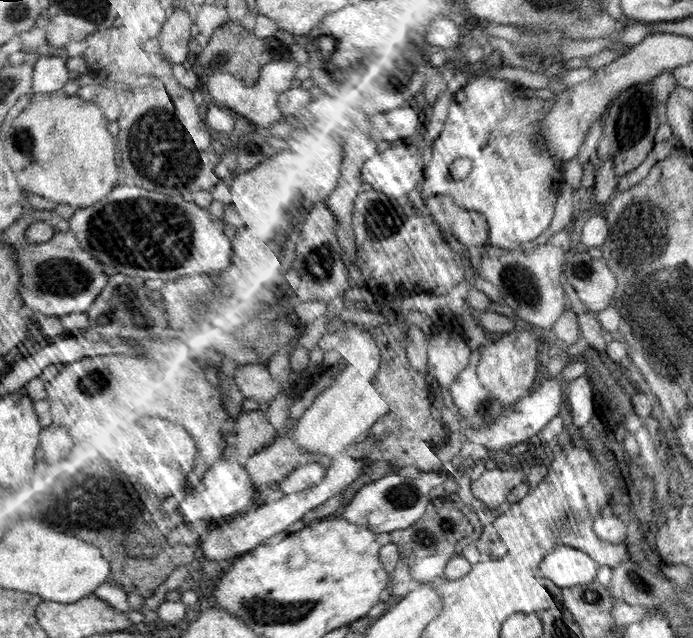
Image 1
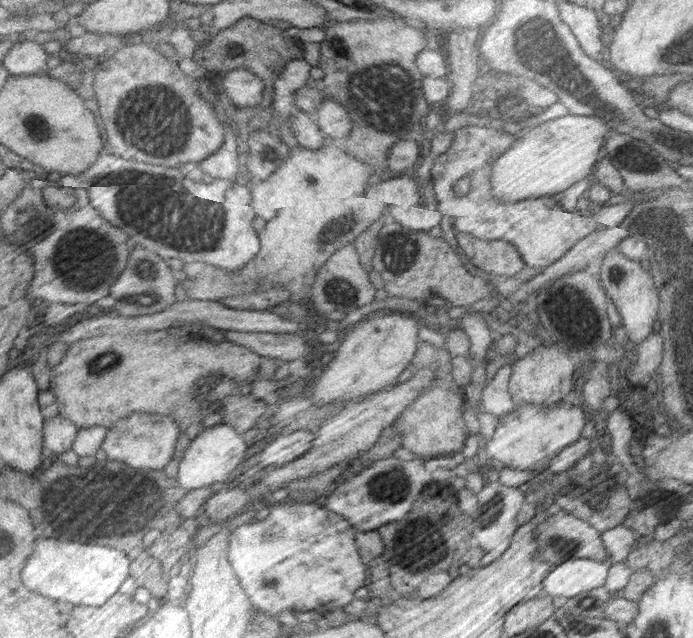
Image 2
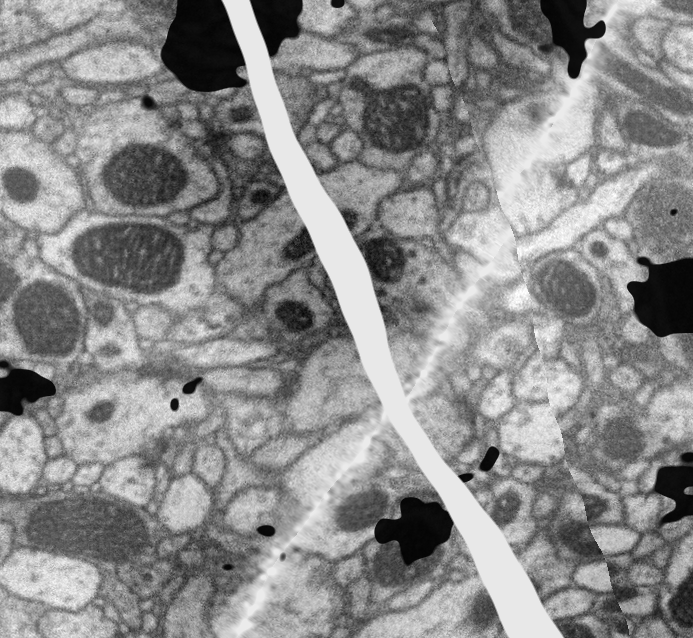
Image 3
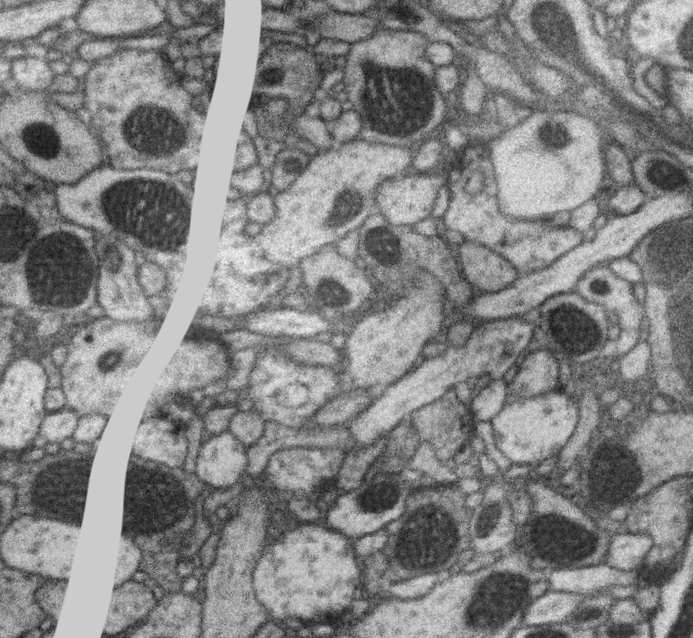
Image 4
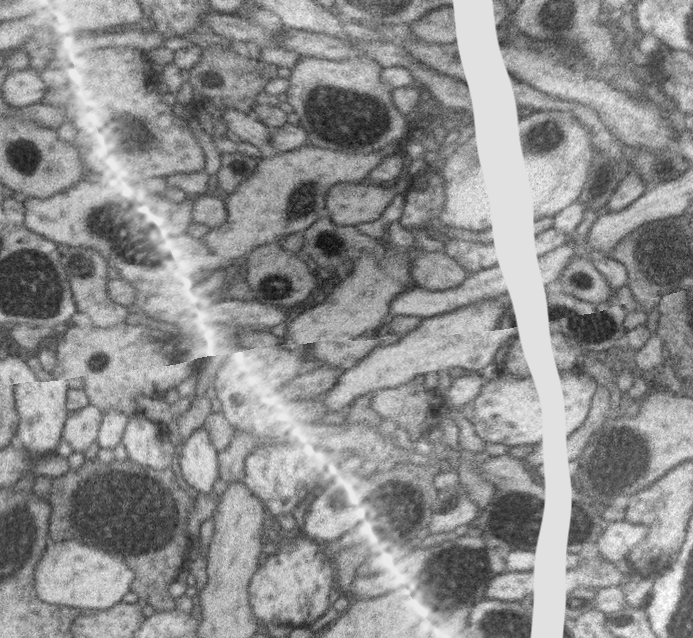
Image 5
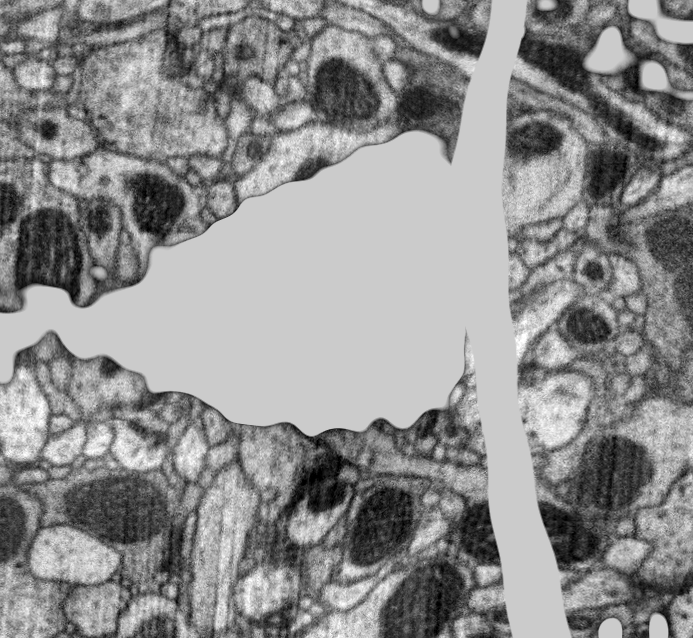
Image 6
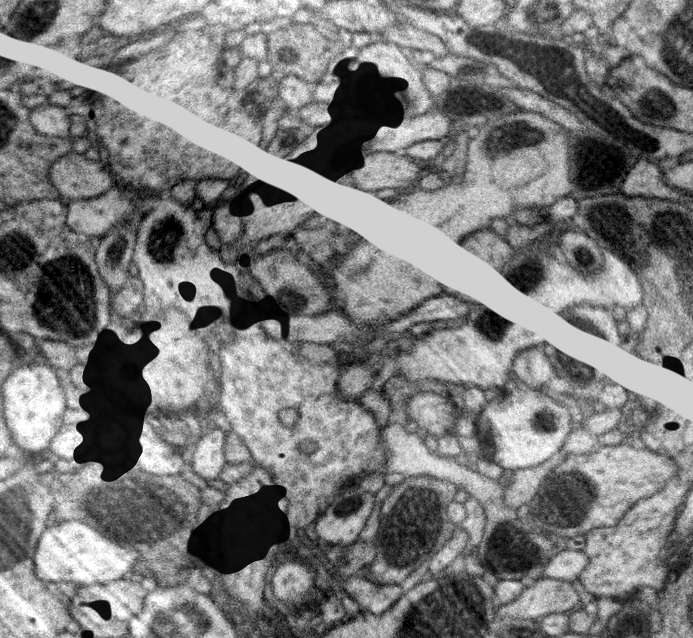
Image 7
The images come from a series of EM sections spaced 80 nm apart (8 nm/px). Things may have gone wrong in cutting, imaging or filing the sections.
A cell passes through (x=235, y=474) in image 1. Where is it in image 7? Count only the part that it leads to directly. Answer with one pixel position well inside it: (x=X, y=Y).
(x=212, y=458)

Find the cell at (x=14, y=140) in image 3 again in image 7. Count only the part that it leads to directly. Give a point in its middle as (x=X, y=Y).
(x=76, y=178)

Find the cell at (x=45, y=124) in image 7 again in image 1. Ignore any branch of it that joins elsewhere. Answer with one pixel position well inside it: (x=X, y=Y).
(x=50, y=75)

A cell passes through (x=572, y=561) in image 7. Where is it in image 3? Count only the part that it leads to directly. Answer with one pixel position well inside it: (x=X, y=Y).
(x=641, y=510)

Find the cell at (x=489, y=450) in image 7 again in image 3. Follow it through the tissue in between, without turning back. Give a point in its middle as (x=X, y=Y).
(x=538, y=434)

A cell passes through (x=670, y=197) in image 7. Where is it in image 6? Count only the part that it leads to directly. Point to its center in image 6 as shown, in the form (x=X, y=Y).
(x=645, y=182)

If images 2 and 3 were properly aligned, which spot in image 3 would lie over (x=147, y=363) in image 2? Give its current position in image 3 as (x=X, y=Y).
(x=131, y=412)

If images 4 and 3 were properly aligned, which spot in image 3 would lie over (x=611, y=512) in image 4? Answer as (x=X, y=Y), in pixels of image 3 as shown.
(x=617, y=476)

